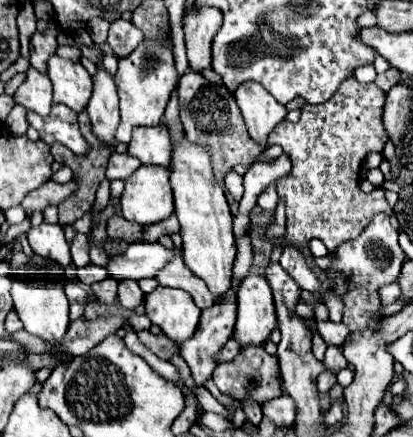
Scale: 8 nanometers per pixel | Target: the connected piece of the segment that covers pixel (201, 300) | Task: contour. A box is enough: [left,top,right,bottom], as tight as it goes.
[155,248,215,308]

